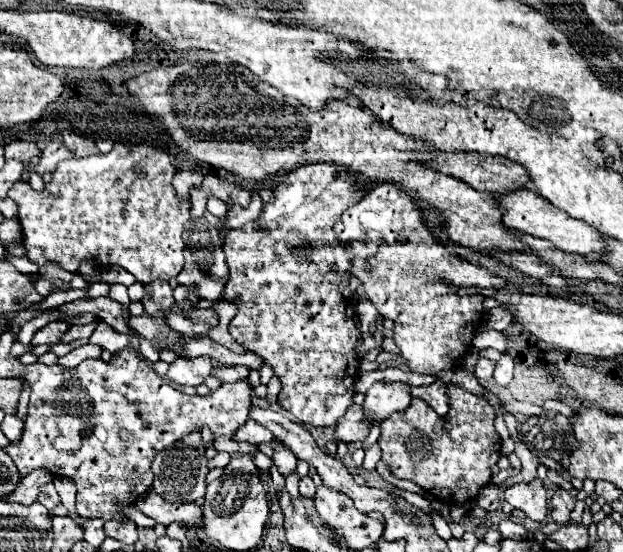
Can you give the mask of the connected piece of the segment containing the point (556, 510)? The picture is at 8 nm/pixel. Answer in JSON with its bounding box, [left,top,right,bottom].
[551,488,577,526]

